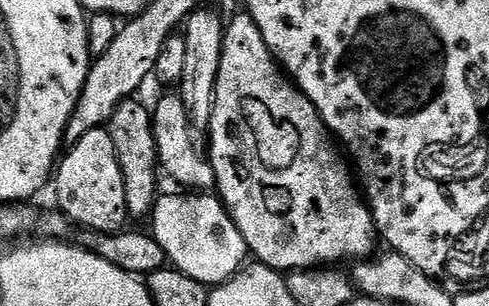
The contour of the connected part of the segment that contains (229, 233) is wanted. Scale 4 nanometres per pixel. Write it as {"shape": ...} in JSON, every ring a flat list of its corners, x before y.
{"shape":[[206,192,179,193,159,195,150,215,150,223,152,222,151,235,164,250,169,263,180,269,182,273,209,288,225,284,235,273,241,271,249,257,249,248,244,242,243,235,240,234,236,224,232,222,229,212,217,195]]}

